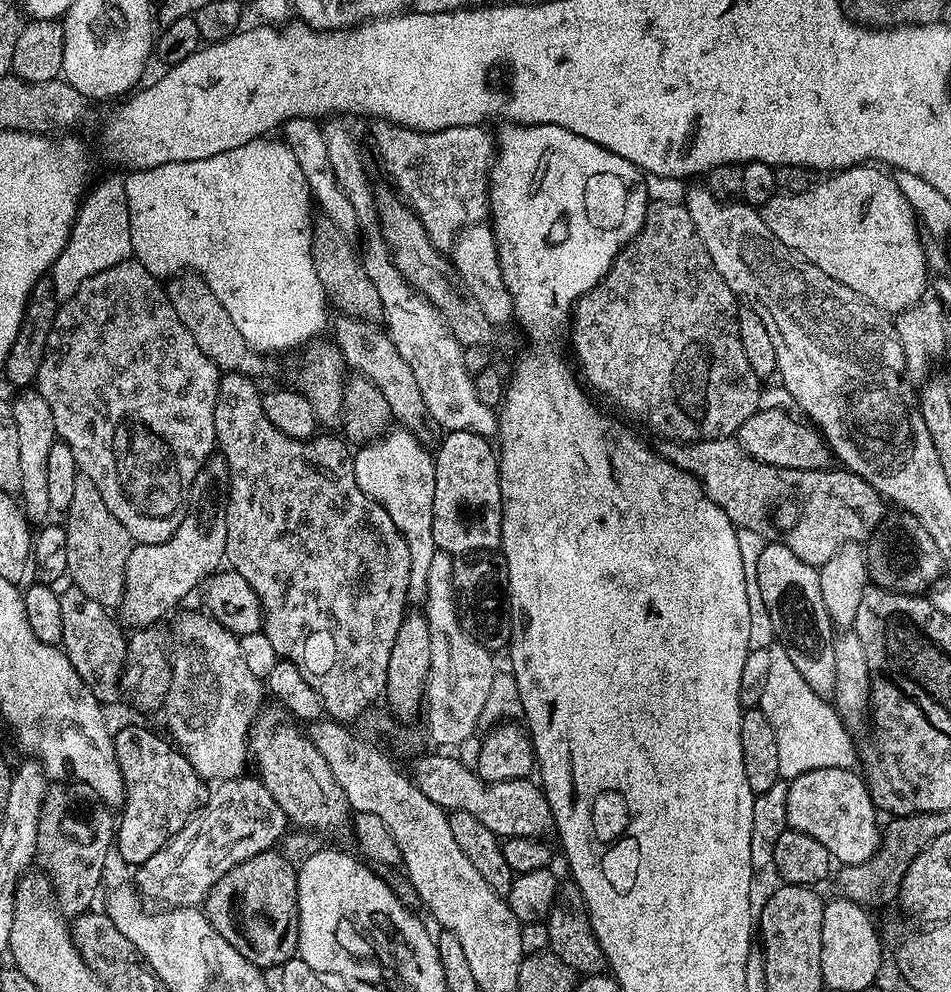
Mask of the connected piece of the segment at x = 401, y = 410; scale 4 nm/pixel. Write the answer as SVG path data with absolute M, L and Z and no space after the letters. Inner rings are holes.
M339 315L334 326L334 343L339 349L345 361L345 365L350 369L353 364L358 365L358 372L370 378L374 382L378 390L381 391L386 402L389 403L392 417L401 427L407 428L414 433L421 433L422 418L424 419L425 402L420 391L420 387L415 379L415 375L409 365L403 361L402 354L398 353L398 348L394 346L394 342L389 338L387 331L373 321L354 319L350 316Z

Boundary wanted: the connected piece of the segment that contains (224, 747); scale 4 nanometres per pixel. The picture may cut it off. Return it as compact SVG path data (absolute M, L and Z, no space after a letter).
M203 611L183 612L179 613L181 616L176 620L176 645L171 645L170 648L172 677L162 705L164 720L168 723L167 735L206 782L235 780L245 775L244 763L249 763L250 760L248 733L262 711L266 688L261 677L250 674L247 669L246 662L242 659L239 639L234 633Z

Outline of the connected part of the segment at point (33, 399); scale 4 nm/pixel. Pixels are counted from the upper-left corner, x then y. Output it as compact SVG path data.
M24 390L17 400L11 401L14 422L18 426L18 455L22 470L22 486L18 499L24 509L24 516L33 525L40 526L53 515L48 497L48 476L46 465L50 454L50 446L58 439L54 426L54 414L50 414L50 406L46 406L46 398L42 398L35 390Z

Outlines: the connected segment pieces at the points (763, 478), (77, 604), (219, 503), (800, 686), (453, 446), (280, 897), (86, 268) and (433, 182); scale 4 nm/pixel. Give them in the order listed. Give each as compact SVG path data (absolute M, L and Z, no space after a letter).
M736 438L664 442L664 445L659 445L658 451L671 464L695 476L696 481L704 488L704 493L724 511L726 518L730 518L737 529L754 530L764 536L766 541L794 550L794 554L798 554L802 562L813 566L829 562L847 543L871 541L886 520L884 497L878 494L878 490L874 490L874 486L870 486L870 482L847 470L802 470L763 464L744 451Z
M68 586L60 592L60 601L62 602L62 638L60 644L62 651L70 658L70 666L78 670L78 678L90 686L92 693L102 702L108 702L116 696L116 691L121 691L122 677L128 659L128 642L126 632L118 623L117 617L107 608L103 608L94 598L87 594L82 594L75 586Z
M213 454L192 483L190 499L178 530L174 530L166 542L133 547L126 562L124 596L118 605L119 619L125 625L132 624L133 629L159 625L159 620L171 608L179 609L179 604L225 563L227 509L228 463L223 456Z
M779 642L773 643L768 648L768 653L769 677L758 706L766 714L766 718L770 719L770 726L774 729L781 779L791 780L810 770L853 769L855 760L856 763L858 760L858 752L856 756L853 735L844 725L835 705L809 686Z
M449 431L441 442L440 449L435 449L434 459L436 469L434 470L434 542L437 549L441 552L449 552L453 558L466 554L467 552L490 552L501 547L500 539L502 538L502 490L500 489L500 462L498 452L487 439L476 433L454 432Z
M269 850L254 854L254 858L246 858L234 870L222 874L218 882L210 890L210 894L204 900L202 911L207 916L210 926L242 954L252 964L256 964L262 970L279 969L287 960L297 955L300 947L300 927L298 926L298 878L296 877L297 865L291 864L289 857L280 850Z
M119 177L110 178L87 191L77 209L71 236L62 254L50 269L50 279L57 299L65 300L72 297L86 278L93 277L102 270L110 269L111 266L131 259L132 239L130 238L129 210L124 183Z
M376 120L372 128L372 144L380 155L380 164L389 176L391 187L401 201L407 204L422 222L430 242L442 253L451 253L457 232L472 224L483 224L489 219L488 174L498 147L497 141L488 134L487 127L454 126L446 130L419 132L404 128L401 124L389 124L387 120Z

